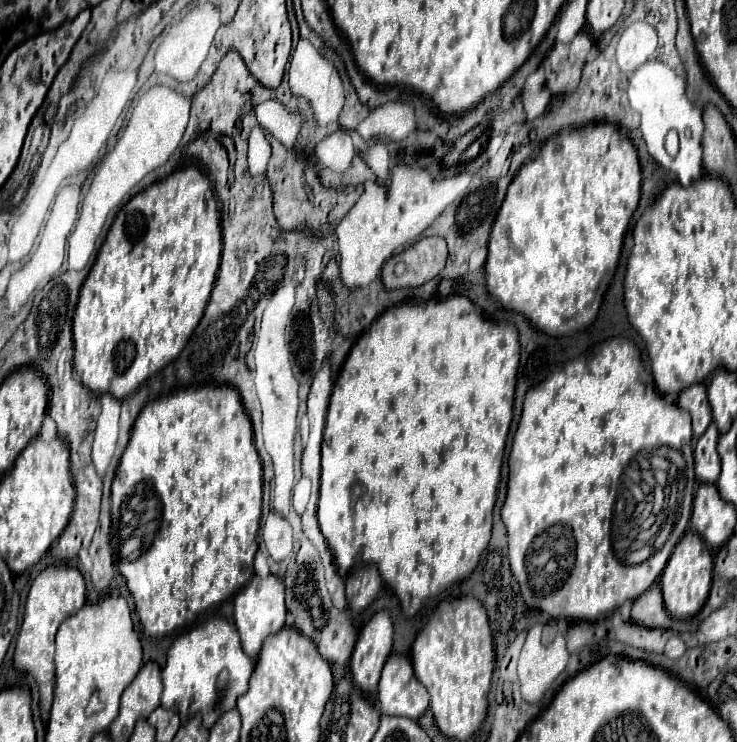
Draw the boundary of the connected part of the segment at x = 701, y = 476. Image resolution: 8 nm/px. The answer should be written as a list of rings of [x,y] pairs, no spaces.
[[[712,422],[710,430],[696,442],[694,448],[694,462],[696,462],[696,478],[706,484],[716,484],[720,476],[720,456],[716,452],[718,444],[718,428]]]

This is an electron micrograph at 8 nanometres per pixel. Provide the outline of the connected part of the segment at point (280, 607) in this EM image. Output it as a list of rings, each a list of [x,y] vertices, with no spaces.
[[[254,576],[236,596],[234,600],[234,624],[242,640],[242,648],[246,654],[250,654],[254,660],[258,660],[258,654],[262,650],[264,640],[270,634],[278,634],[286,624],[286,606],[284,606],[284,584],[278,576],[260,578]]]

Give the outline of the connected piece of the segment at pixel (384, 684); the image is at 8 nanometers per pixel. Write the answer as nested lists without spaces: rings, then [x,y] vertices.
[[[402,654],[386,660],[378,684],[378,708],[388,716],[406,716],[418,720],[428,708],[426,688],[414,678],[412,662]]]

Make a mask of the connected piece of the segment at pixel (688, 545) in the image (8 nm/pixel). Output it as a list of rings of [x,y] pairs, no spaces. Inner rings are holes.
[[[686,532],[684,538],[678,542],[674,554],[670,556],[660,578],[664,606],[674,620],[688,620],[700,612],[700,608],[708,600],[708,592],[712,584],[712,566],[714,566],[714,558],[706,542],[702,542],[702,538],[698,538],[696,532]]]

